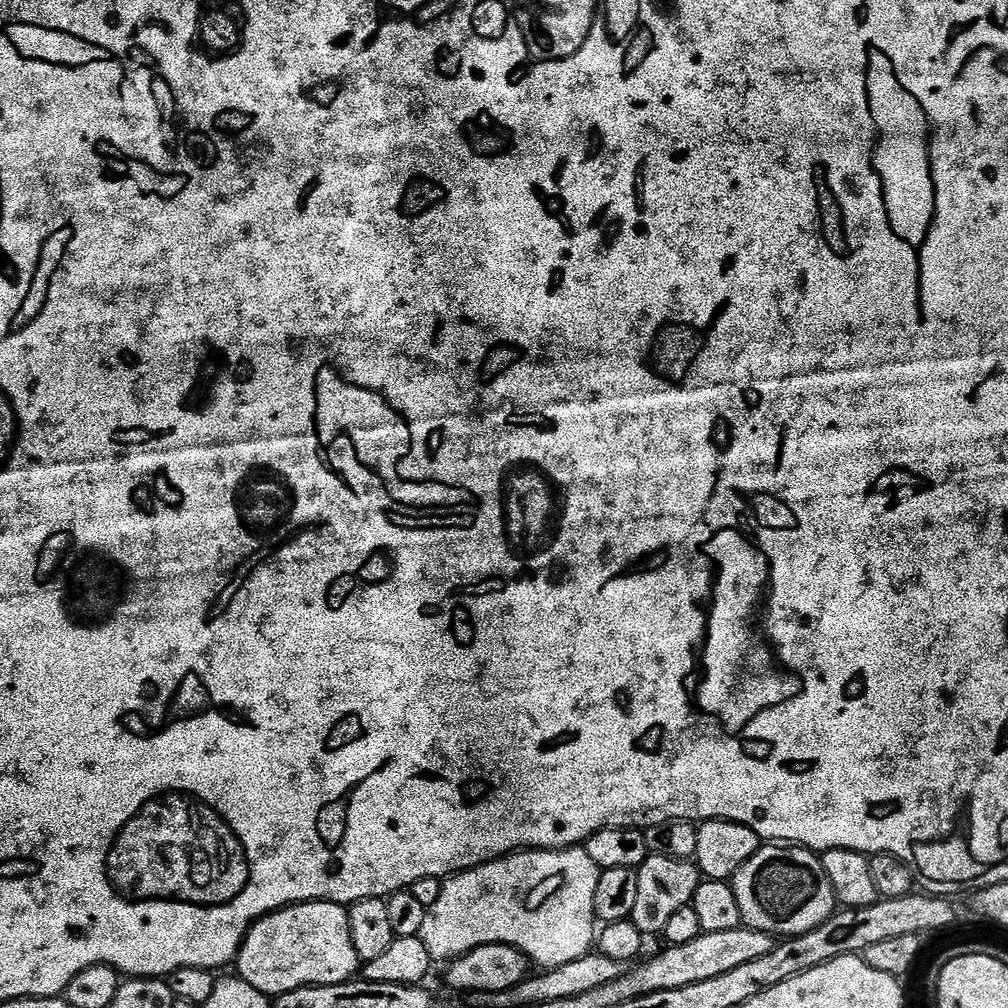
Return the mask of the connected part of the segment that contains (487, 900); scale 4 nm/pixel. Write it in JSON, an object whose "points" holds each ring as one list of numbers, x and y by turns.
{"points":[[573,846,570,848,558,848,555,850,521,850,500,857,499,860,490,860,487,864,479,864,477,868,468,868,464,872,457,872,445,879,442,883,442,894,438,894,438,902,428,908,426,922,422,922,420,941,430,950,433,961,451,962,457,956,465,956,470,950,474,950,483,944,509,944,514,946,522,955,528,957,533,965,541,964,541,969,557,968,566,962,574,962,574,958,582,958,587,952,593,951,598,940,598,921,594,910,594,890,598,890,598,878,601,868,596,865,594,858,590,858,587,847]]}

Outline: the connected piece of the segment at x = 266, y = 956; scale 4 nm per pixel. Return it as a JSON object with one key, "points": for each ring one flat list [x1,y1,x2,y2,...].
{"points":[[310,900,302,904,293,904,279,912,270,912,255,924,251,925,244,941,240,943,240,954,234,961,235,971,254,990,262,990,270,998,286,994,290,990,310,988,312,985,330,986,344,984,353,979,362,968,358,950,350,938,348,909,342,904,332,904,329,900]]}

